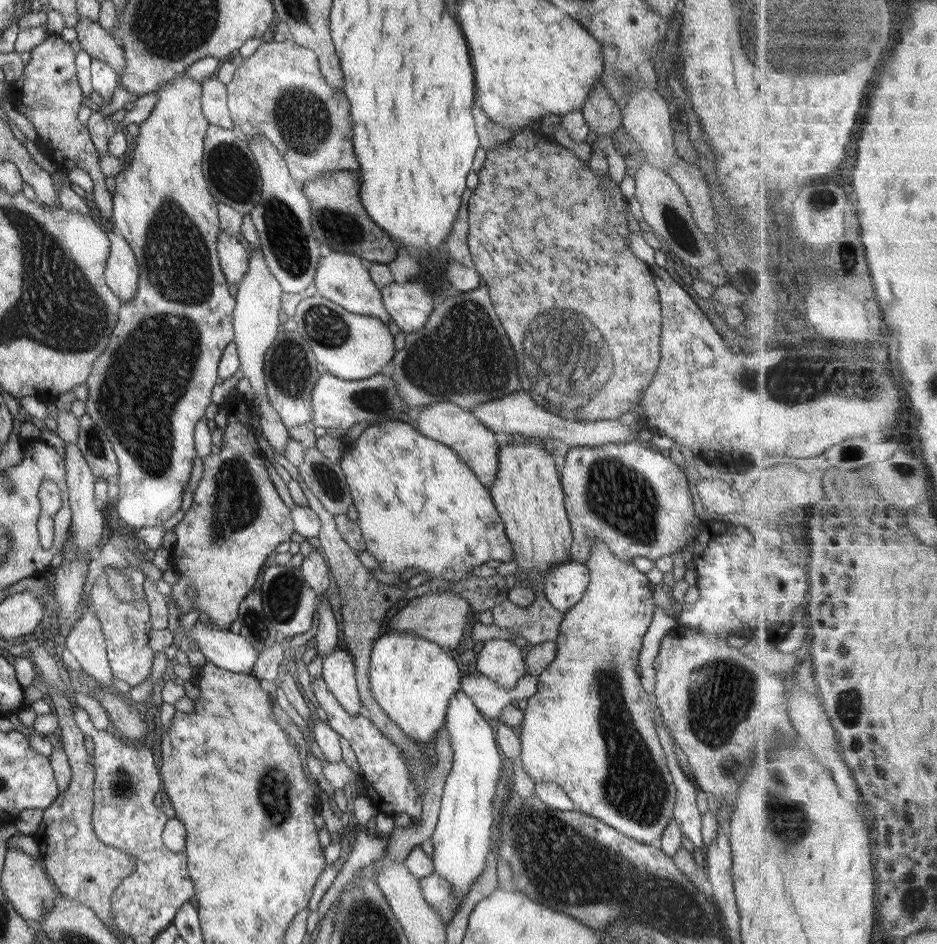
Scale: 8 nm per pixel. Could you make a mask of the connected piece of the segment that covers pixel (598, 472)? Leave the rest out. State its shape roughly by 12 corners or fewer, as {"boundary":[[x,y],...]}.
{"boundary":[[641,442],[571,447],[559,472],[572,545],[621,562],[682,550],[684,469]]}

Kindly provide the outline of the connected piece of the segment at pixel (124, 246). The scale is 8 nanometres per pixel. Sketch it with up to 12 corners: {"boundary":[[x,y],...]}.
{"boundary":[[105,234],[104,281],[120,302],[135,296],[139,269],[125,239]]}

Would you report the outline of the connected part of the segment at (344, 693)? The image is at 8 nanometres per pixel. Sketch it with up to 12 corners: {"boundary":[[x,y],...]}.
{"boundary":[[352,656],[322,658],[322,679],[339,706],[357,716],[361,701]]}

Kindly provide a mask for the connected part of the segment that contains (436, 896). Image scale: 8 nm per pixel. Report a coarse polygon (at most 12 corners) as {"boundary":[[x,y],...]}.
{"boundary":[[432,872],[418,879],[421,896],[446,926],[460,905]]}

